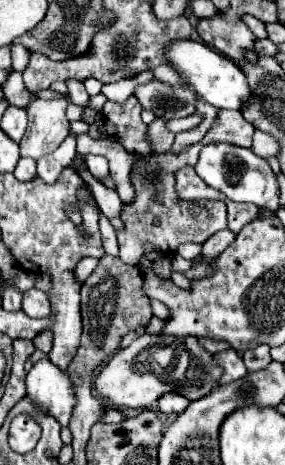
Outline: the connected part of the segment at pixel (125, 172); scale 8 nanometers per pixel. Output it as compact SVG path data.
M71 132L71 136L77 138L77 152L79 154L85 156L89 152L95 152L95 154L103 154L109 160L111 178L117 184L117 192L119 192L121 200L131 202L133 194L135 194L131 180L129 180L133 156L117 140L111 140L111 138L93 140L93 138L89 138L89 134L75 134L75 132Z

